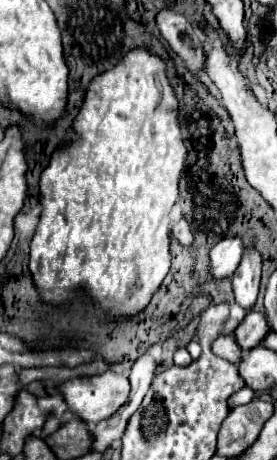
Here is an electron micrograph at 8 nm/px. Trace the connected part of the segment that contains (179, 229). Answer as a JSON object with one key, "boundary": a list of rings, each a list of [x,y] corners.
{"boundary":[[[178,220],[172,226],[172,238],[178,240],[178,244],[182,244],[182,246],[192,244],[192,232],[190,232],[190,226],[188,226],[186,220]]]}

